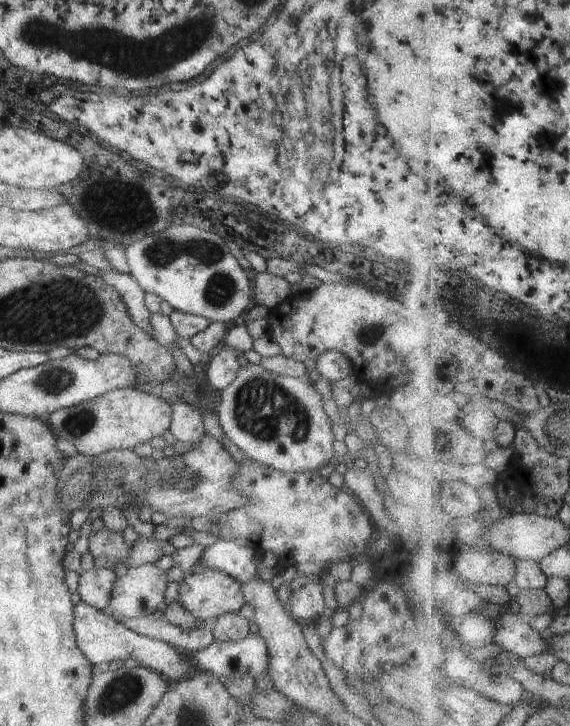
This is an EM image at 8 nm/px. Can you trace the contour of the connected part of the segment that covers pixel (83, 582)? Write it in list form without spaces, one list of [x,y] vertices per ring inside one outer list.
[[[103,567],[83,571],[77,589],[80,599],[83,603],[104,611],[108,607],[109,597],[117,578],[118,573]]]

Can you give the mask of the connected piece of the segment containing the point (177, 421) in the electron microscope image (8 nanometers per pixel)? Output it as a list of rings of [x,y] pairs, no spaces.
[[[180,398],[177,402],[169,404],[169,408],[171,409],[169,430],[176,441],[188,445],[198,443],[206,432],[199,411],[195,407],[185,404]]]

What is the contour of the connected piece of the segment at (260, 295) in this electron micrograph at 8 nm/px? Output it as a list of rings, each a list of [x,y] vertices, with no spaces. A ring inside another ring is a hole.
[[[268,270],[256,275],[253,291],[257,305],[270,311],[294,294],[286,278],[275,276]]]

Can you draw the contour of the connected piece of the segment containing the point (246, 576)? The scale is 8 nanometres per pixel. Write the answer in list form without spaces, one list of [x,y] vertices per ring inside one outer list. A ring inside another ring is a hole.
[[[218,541],[206,546],[198,563],[206,564],[207,569],[222,572],[236,583],[249,583],[259,578],[258,560],[253,550],[231,541]]]

